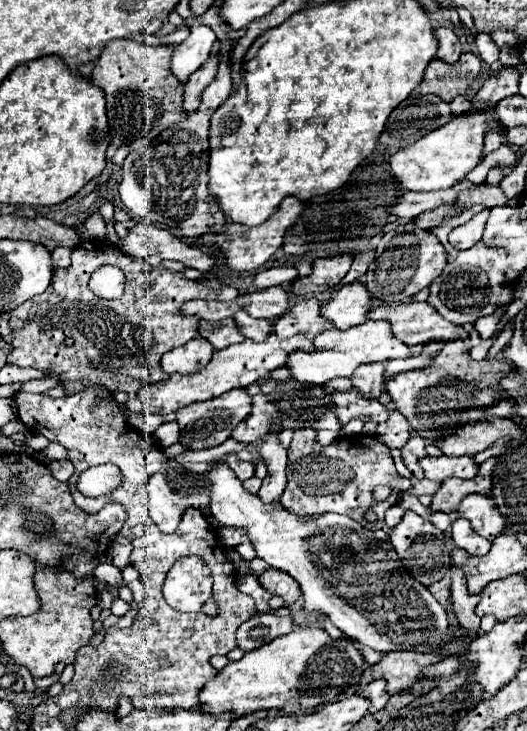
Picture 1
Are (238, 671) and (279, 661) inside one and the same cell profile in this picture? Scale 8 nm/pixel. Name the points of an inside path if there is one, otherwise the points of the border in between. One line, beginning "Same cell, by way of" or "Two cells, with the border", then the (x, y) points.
Same cell, by way of (251, 687)

